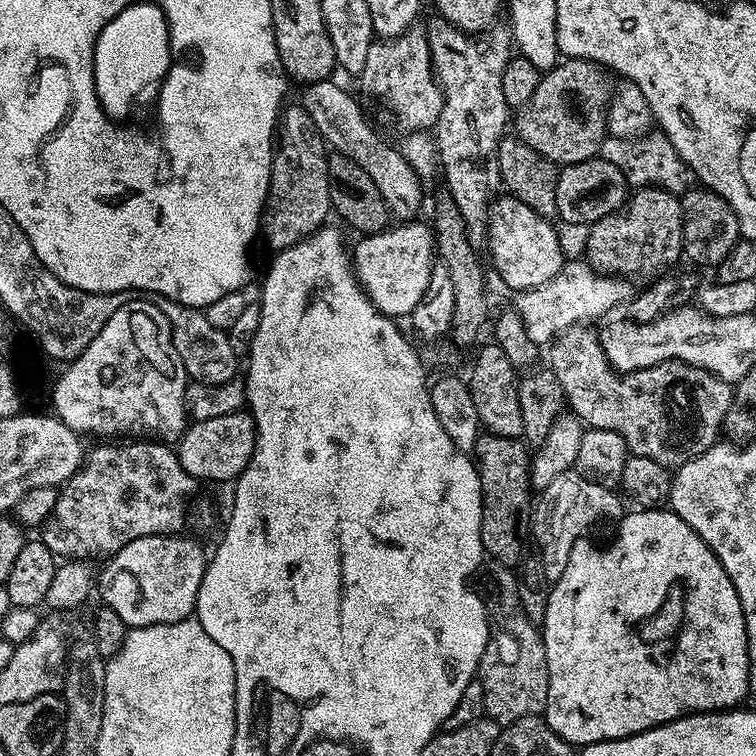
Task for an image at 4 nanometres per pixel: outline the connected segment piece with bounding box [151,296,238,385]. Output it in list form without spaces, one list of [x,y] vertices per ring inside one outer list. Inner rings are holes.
[[[152,296],[152,304],[166,314],[172,327],[174,348],[181,358],[182,366],[193,381],[203,381],[208,385],[218,385],[235,379],[236,352],[228,341],[229,333],[223,328],[215,328],[210,322],[207,311],[199,308],[187,308],[185,304],[174,302],[165,296]]]

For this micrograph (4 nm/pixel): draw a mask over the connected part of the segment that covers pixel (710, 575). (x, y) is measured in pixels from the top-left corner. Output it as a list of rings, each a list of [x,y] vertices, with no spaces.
[[[664,508],[632,511],[636,512],[630,513],[628,517],[625,515],[623,519],[619,521],[621,524],[620,529],[616,532],[616,541],[614,541],[609,548],[595,548],[595,546],[588,541],[588,538],[576,540],[574,542],[574,550],[570,550],[570,562],[566,562],[566,570],[562,570],[562,578],[558,578],[554,581],[548,593],[546,618],[542,625],[542,639],[544,642],[544,649],[546,650],[546,662],[548,663],[548,701],[544,707],[542,716],[543,719],[547,720],[549,726],[551,726],[565,742],[573,746],[587,746],[590,744],[597,744],[603,740],[621,740],[627,736],[637,736],[640,732],[656,728],[659,724],[668,724],[671,720],[677,720],[678,717],[685,714],[694,712],[722,712],[743,705],[745,701],[747,701],[744,699],[749,699],[750,696],[748,690],[748,635],[746,634],[746,622],[744,621],[744,615],[742,614],[742,606],[738,602],[738,594],[734,590],[734,586],[730,582],[726,570],[722,570],[718,558],[708,549],[706,542],[702,542],[700,535],[694,530],[690,530],[690,526],[686,526],[686,522],[682,522],[682,518],[678,518],[675,512],[665,510]]]

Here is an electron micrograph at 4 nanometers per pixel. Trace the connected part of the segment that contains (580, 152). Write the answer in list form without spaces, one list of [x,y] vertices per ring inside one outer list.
[[[568,58],[547,69],[540,77],[538,90],[534,90],[534,98],[515,113],[514,136],[557,166],[593,159],[608,130],[608,104],[614,84],[607,75],[593,60]]]

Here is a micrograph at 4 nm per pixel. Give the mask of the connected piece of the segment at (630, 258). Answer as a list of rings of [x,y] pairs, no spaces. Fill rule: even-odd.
[[[637,187],[621,211],[612,212],[606,218],[596,221],[587,232],[586,259],[595,272],[617,278],[651,277],[663,273],[676,259],[681,259],[684,251],[681,197],[660,188]]]

